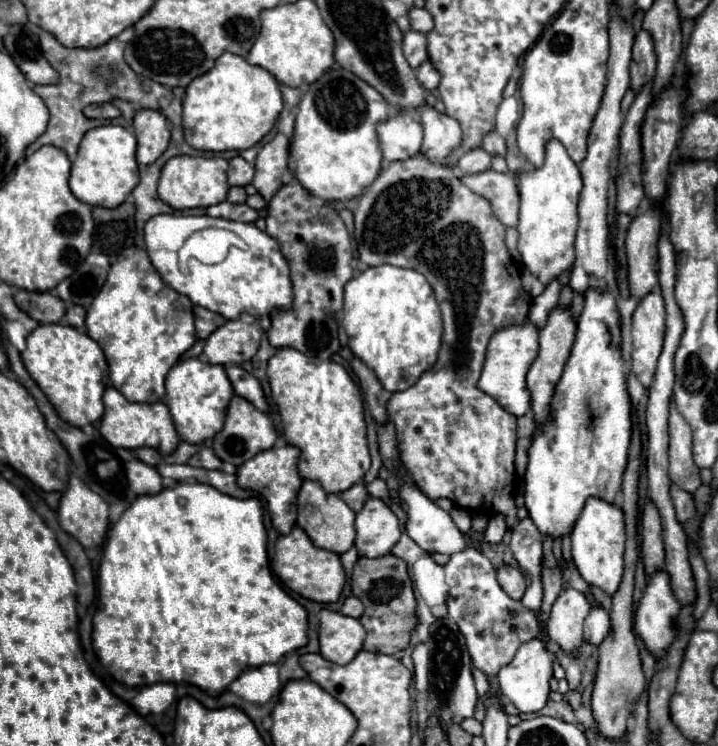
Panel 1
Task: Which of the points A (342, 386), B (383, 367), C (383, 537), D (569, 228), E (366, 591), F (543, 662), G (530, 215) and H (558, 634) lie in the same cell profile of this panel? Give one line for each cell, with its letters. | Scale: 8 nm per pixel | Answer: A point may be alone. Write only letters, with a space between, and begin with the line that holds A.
A
B
C
D G
E
F
H

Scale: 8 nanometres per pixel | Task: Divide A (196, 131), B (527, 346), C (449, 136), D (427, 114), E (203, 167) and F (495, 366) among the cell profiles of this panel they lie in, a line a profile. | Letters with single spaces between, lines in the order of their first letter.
A
B F
C D
E

